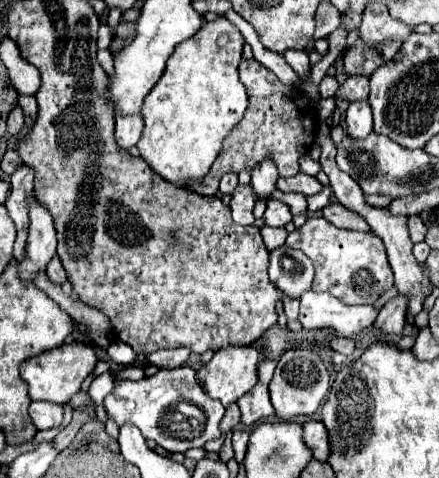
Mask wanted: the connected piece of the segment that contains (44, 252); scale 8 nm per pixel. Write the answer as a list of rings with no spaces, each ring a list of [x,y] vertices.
[[[28,195],[30,207],[30,235],[26,243],[26,257],[20,267],[20,277],[24,281],[32,281],[34,275],[48,265],[48,261],[56,255],[56,231],[54,221],[48,209],[40,205],[36,195]]]

